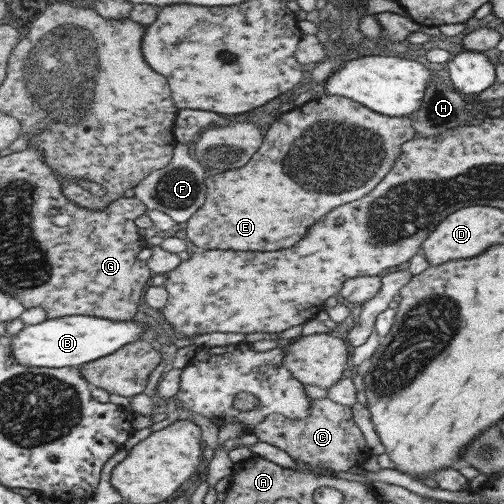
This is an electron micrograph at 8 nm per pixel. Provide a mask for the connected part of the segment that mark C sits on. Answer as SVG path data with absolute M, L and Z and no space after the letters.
M328 397L312 399L310 415L306 419L291 419L282 413L272 414L257 426L255 433L260 441L285 450L298 462L332 471L348 471L352 466L362 464L370 454L368 450L358 450L366 448L366 442L359 425L352 420L351 407L337 404Z

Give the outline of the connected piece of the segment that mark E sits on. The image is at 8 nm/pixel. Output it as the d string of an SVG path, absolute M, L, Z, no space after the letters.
M340 95L318 96L316 99L312 99L306 104L282 113L278 118L275 118L271 129L268 131L268 142L264 144L264 148L260 150L260 154L256 154L256 158L248 166L238 168L238 170L230 170L230 172L224 172L224 174L218 174L214 178L208 178L208 184L210 184L208 203L200 208L187 222L187 238L198 247L206 250L262 250L262 252L270 252L270 250L278 250L278 246L280 246L280 250L292 248L300 240L306 238L306 234L312 228L312 224L318 222L326 212L330 213L332 210L339 209L340 206L348 205L353 201L359 201L360 198L371 193L375 189L375 186L388 175L392 166L397 162L402 146L415 137L416 132L412 127L412 121L407 116L389 117Z

